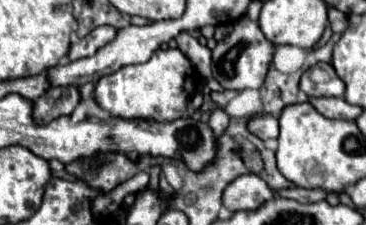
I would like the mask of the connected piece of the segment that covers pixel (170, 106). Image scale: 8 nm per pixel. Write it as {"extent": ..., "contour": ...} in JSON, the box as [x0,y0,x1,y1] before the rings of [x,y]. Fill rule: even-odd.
{"extent":[95,49,197,121],"contour":[[[159,49],[147,63],[125,65],[119,71],[99,79],[95,87],[95,101],[101,109],[123,119],[149,119],[149,121],[175,121],[183,117],[187,101],[197,85],[197,71],[179,49]]]}

